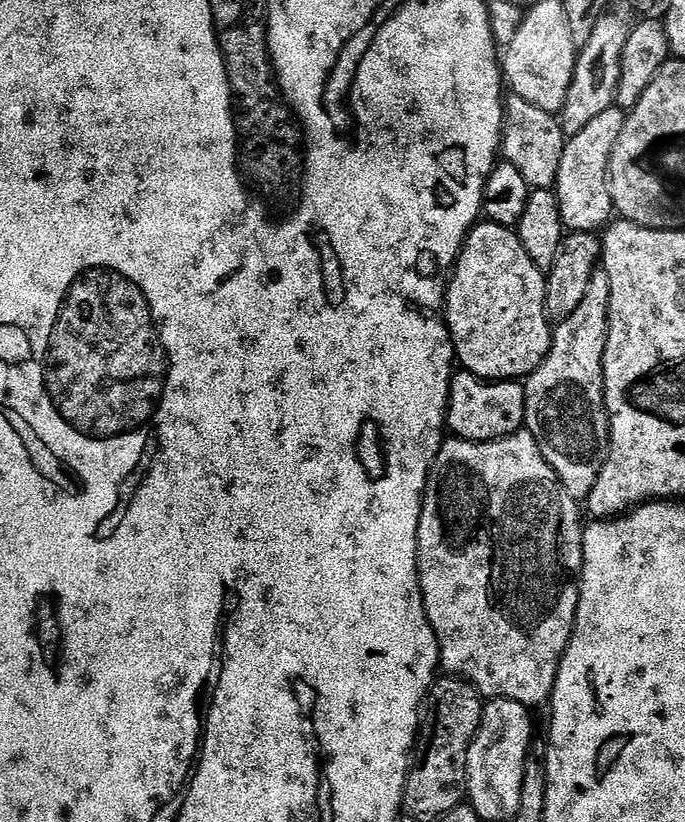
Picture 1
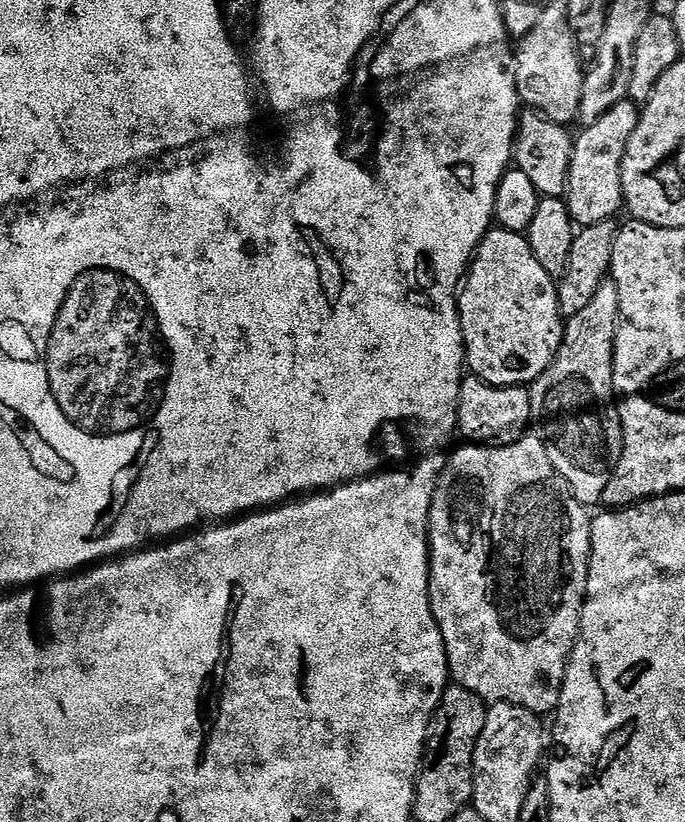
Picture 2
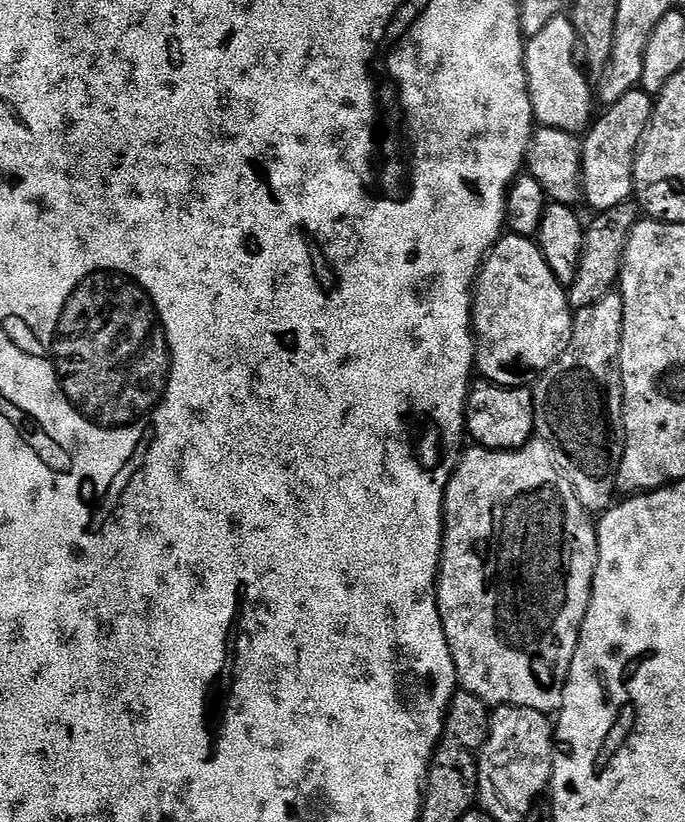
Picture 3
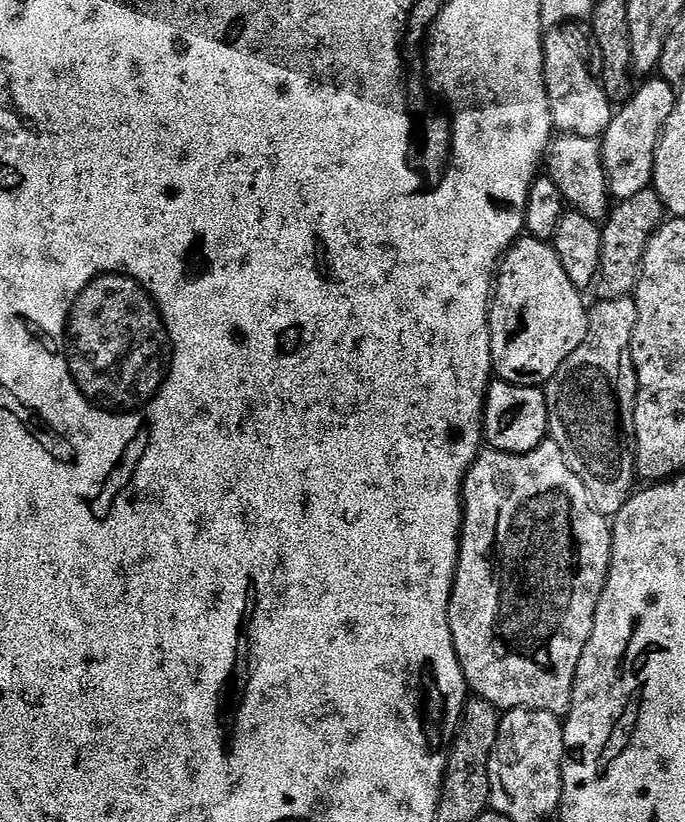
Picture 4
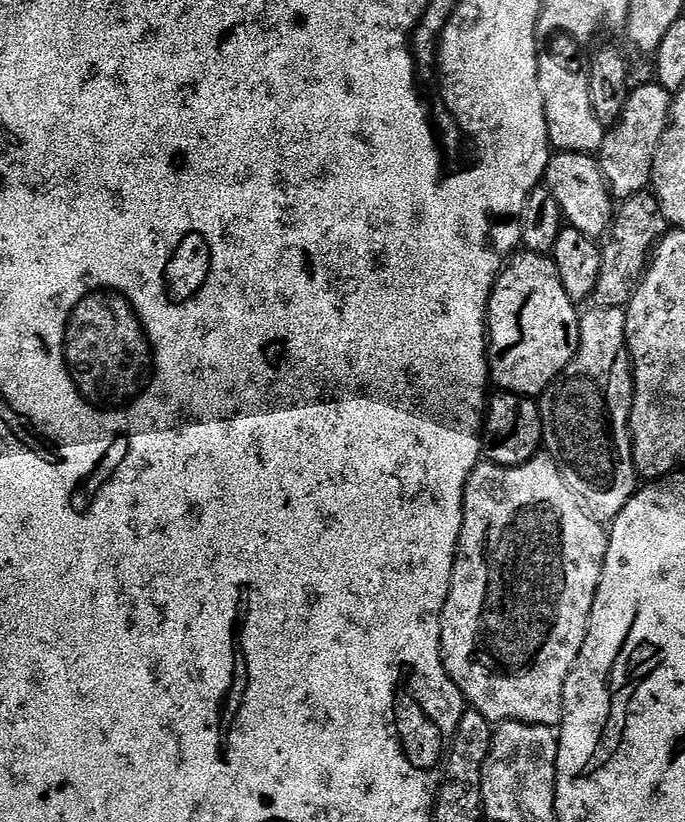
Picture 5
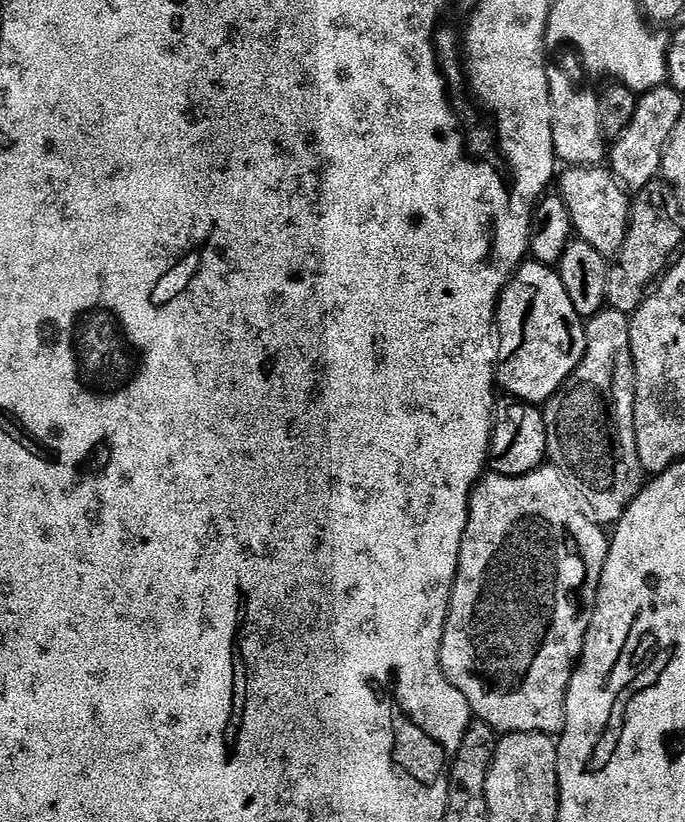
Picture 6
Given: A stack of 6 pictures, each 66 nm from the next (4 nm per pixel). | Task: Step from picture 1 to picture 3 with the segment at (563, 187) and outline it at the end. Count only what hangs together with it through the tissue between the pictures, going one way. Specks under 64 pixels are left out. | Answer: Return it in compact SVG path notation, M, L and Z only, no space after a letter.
M633 90L607 105L608 113L587 129L582 140L582 196L597 213L625 203L633 195L632 167L636 164L636 150L652 121L653 107L651 95L643 90Z

